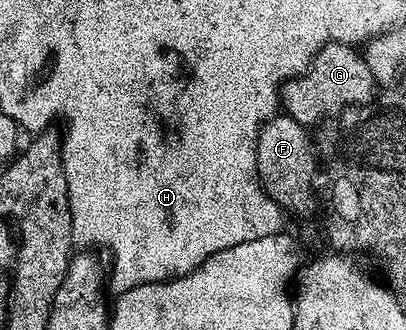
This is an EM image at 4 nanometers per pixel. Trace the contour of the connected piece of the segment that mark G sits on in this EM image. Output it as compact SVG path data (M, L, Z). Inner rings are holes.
M330 42L319 49L319 55L310 70L283 83L281 106L293 120L308 128L314 128L318 122L331 117L334 119L348 108L374 103L375 90L377 91L375 77L373 72L369 72L369 64L362 53L354 45Z

